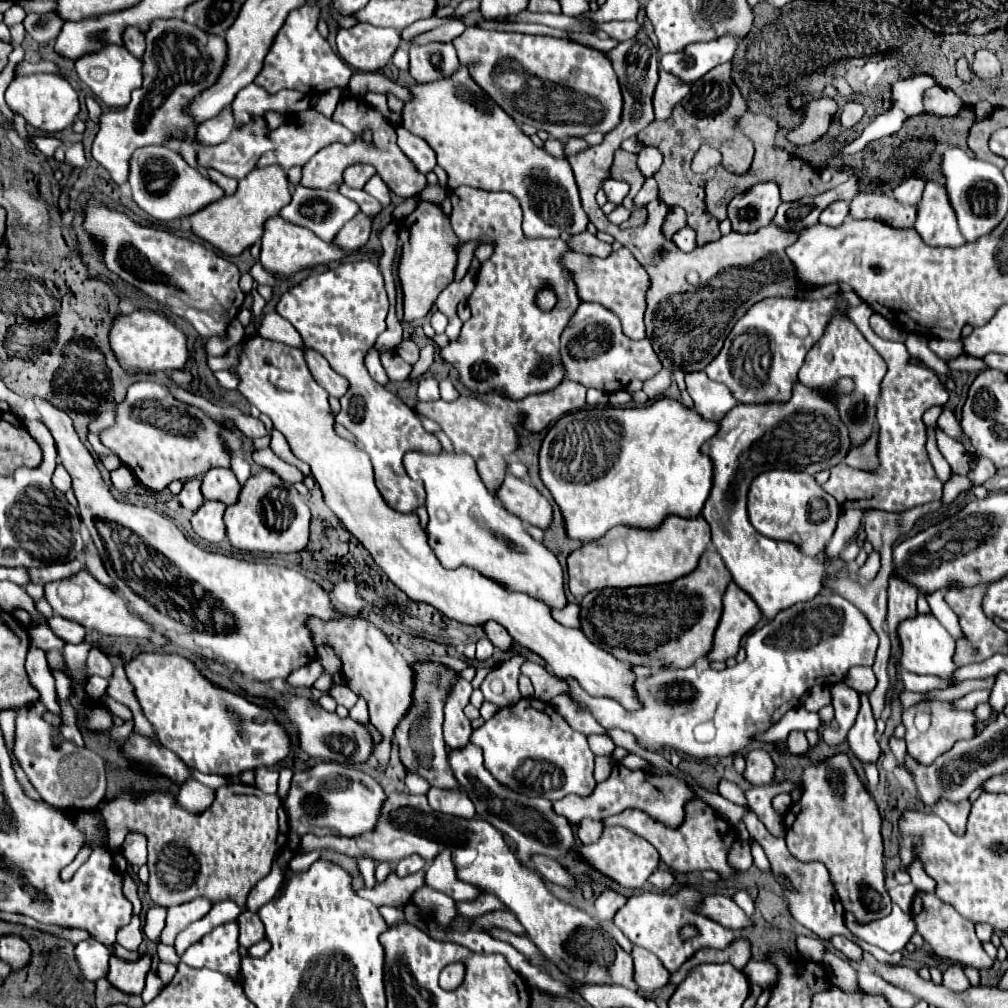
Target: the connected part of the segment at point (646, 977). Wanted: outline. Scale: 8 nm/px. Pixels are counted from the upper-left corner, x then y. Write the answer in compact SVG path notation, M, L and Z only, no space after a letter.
M634 947L632 959L634 959L634 979L636 979L636 983L638 983L640 989L644 989L644 991L656 991L656 989L662 989L666 985L670 973L658 961L658 957L654 957L646 949Z

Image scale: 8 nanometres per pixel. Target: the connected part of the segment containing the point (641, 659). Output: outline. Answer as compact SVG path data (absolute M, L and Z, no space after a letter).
M710 547L702 553L698 567L674 583L588 593L580 603L582 633L632 665L646 665L652 671L688 667L710 651L722 613L722 595L730 581L732 577L722 557Z

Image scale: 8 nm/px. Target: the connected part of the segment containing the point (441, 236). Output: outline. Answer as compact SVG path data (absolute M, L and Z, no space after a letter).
M420 201L416 211L408 215L406 219L414 219L414 221L404 221L400 223L400 229L398 229L398 237L406 237L406 243L402 245L402 253L398 261L398 279L404 293L402 325L412 325L416 319L428 315L438 295L452 281L454 267L456 267L458 239L454 237L450 229L448 217L444 217L438 205Z

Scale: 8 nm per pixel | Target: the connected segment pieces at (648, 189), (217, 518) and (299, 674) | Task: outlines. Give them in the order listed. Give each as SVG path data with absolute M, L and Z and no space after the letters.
M651 177L650 179L645 180L642 188L634 198L634 204L636 207L643 207L657 198L658 198L657 182L654 179L654 177Z
M204 501L190 519L194 533L208 543L222 541L226 537L226 529L222 521L224 509L226 507L218 501Z
M312 661L310 665L302 667L300 671L294 671L286 681L288 681L288 685L292 685L292 687L306 687L306 689L310 689L312 683L314 683L322 673L324 673L322 665L320 665L318 661Z

